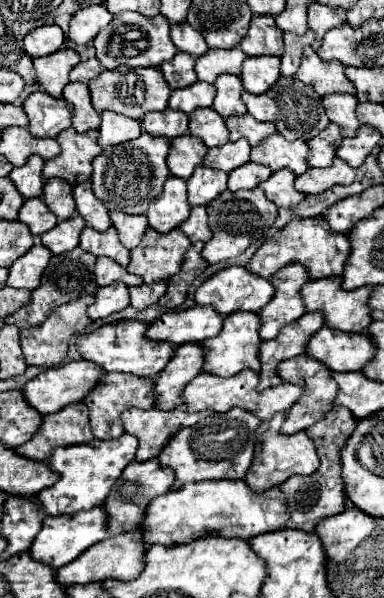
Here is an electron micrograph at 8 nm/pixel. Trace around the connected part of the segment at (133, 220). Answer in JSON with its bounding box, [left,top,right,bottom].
[111,211,149,249]

